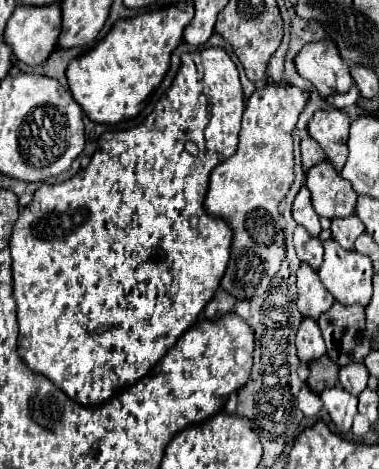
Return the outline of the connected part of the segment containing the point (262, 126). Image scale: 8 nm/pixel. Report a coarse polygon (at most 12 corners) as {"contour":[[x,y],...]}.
{"contour":[[265,83],[205,211],[233,229],[221,287],[261,295],[285,259],[279,203],[307,93]]}

